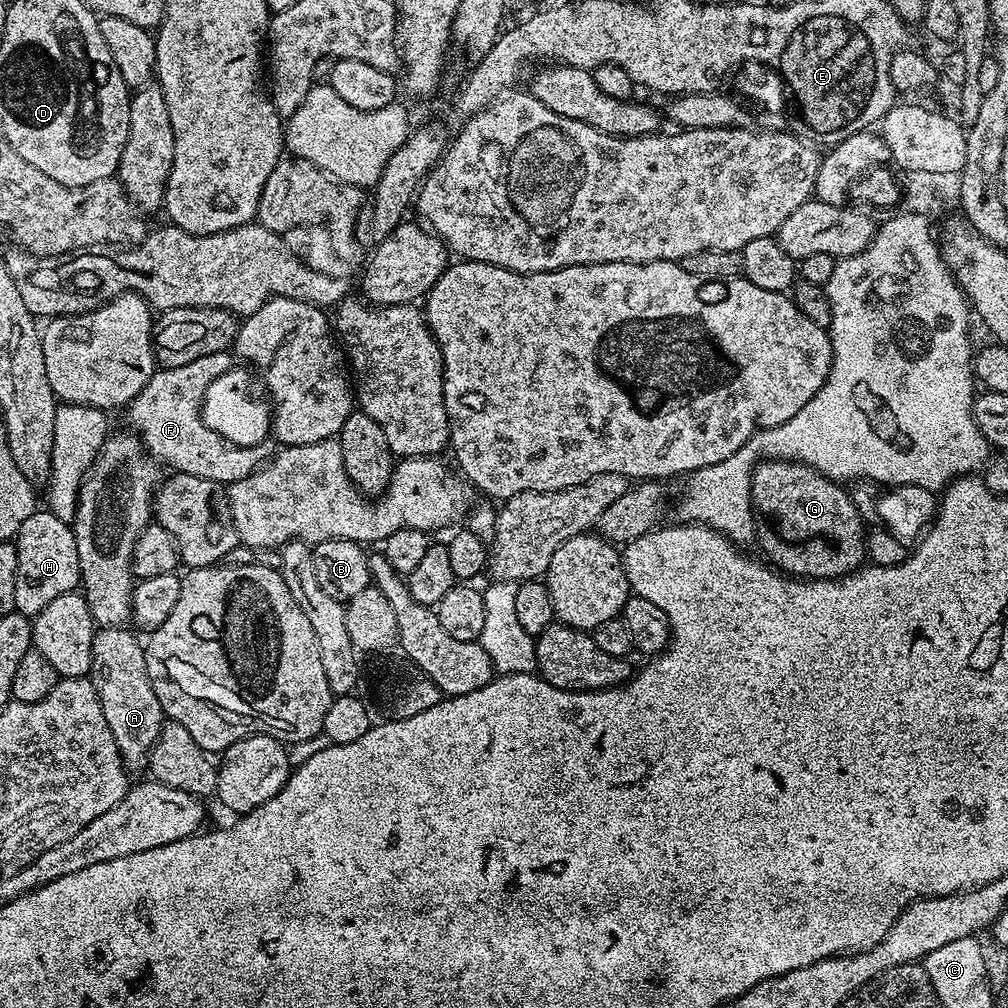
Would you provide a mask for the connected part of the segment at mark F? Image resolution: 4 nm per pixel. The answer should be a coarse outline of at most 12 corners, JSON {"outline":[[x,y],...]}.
{"outline":[[233,353],[160,368],[127,405],[145,453],[221,486],[260,467],[203,422]]}

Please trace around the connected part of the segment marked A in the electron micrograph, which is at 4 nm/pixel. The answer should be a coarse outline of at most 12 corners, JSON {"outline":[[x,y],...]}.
{"outline":[[124,626],[92,643],[90,679],[129,773],[166,717],[144,644]]}

